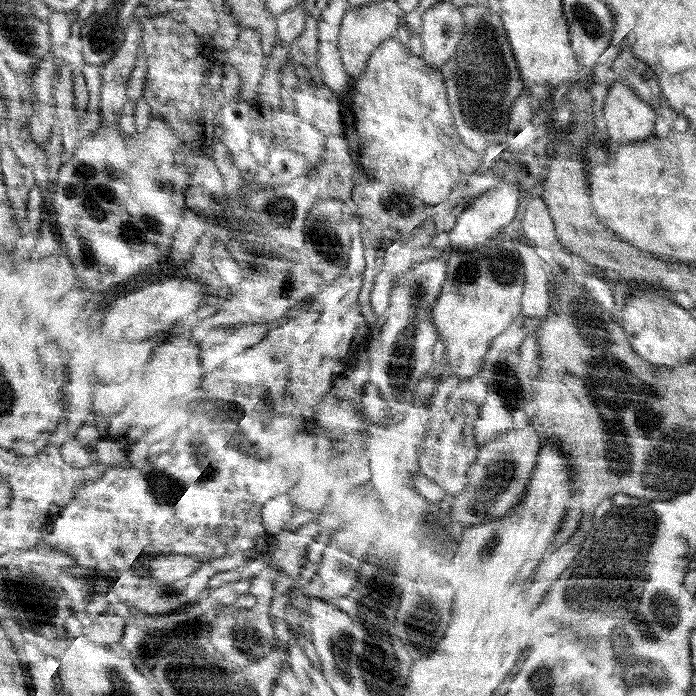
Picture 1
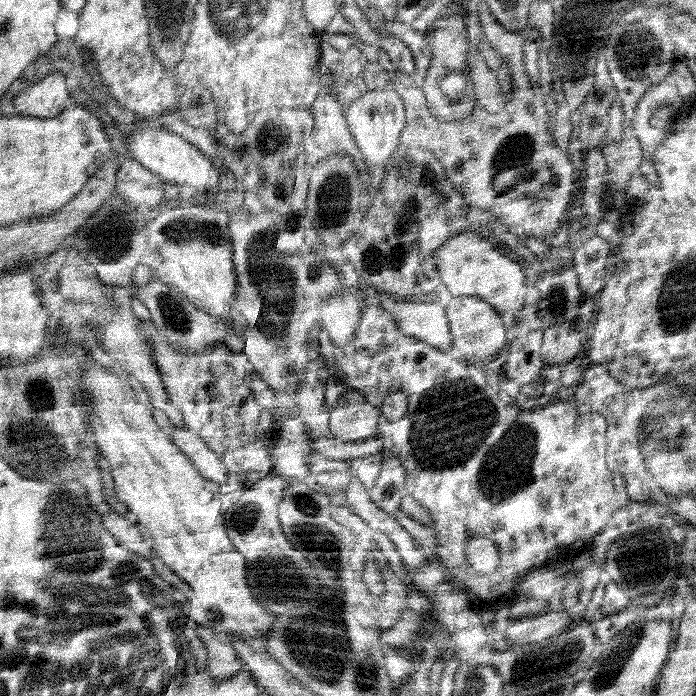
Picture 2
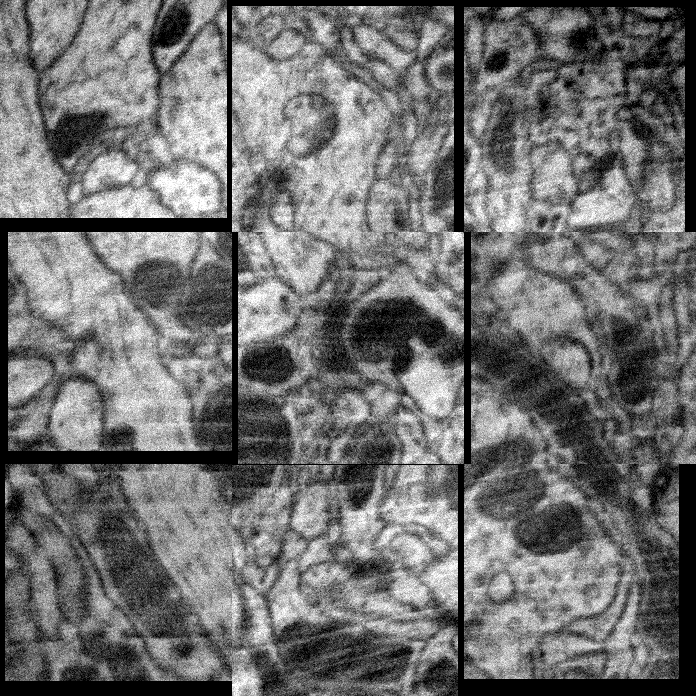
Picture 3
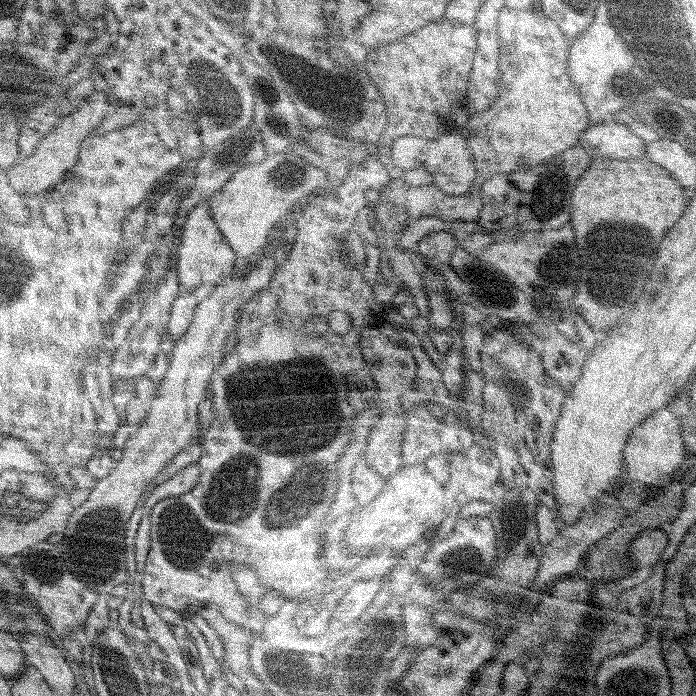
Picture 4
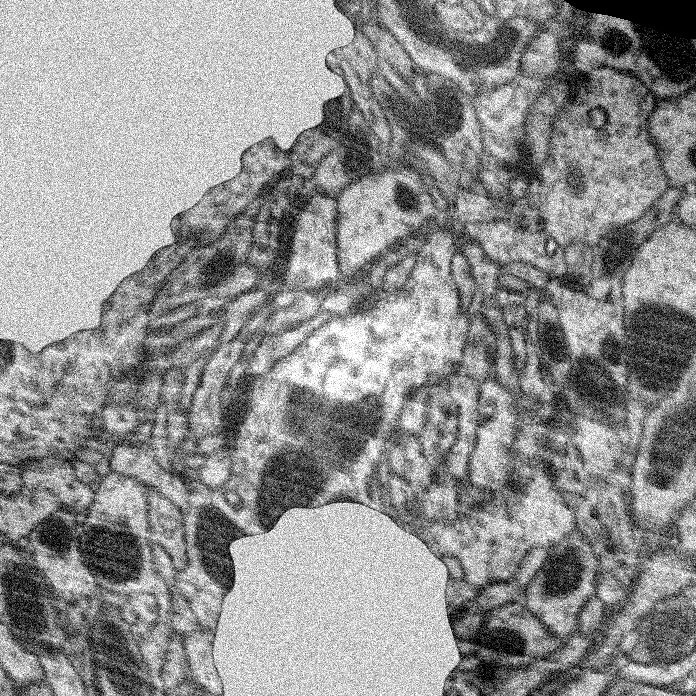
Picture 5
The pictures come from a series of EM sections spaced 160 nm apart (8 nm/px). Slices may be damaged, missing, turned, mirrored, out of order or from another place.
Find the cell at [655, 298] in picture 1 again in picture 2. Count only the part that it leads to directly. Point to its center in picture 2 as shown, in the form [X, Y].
[12, 314]

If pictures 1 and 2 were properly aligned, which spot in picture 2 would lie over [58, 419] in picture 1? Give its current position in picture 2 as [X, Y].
[608, 358]

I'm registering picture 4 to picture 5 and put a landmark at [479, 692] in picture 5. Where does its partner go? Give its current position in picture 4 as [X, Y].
[464, 622]

